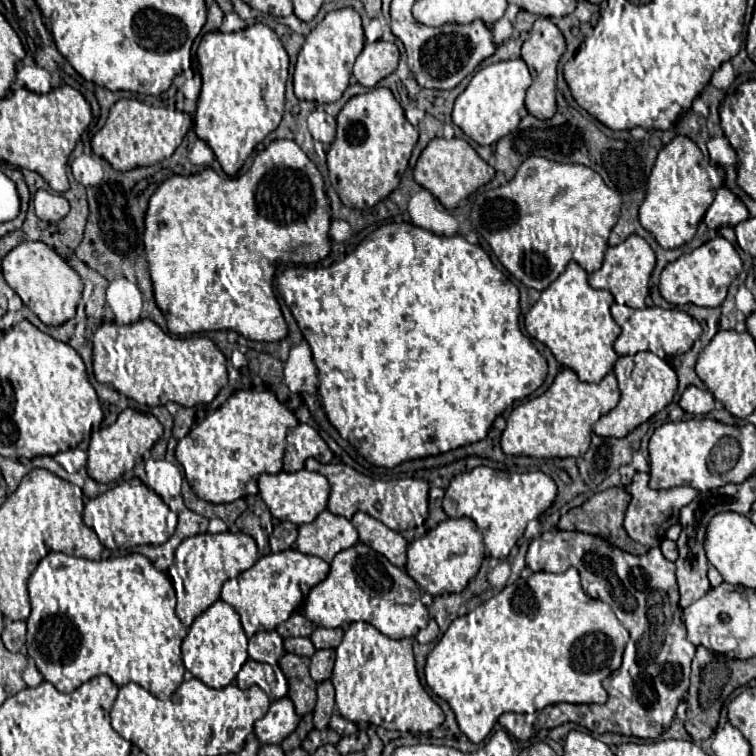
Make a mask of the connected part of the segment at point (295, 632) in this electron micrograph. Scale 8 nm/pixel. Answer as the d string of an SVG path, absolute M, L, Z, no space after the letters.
M300 612L292 614L286 622L282 622L276 632L282 636L282 638L290 638L290 636L310 636L314 632L314 624Z

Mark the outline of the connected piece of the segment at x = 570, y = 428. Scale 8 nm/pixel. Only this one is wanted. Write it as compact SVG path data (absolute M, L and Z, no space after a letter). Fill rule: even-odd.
M562 368L552 386L538 398L520 402L508 416L508 426L502 432L502 450L512 456L534 458L568 458L582 456L590 446L592 424L616 408L620 390L614 372L608 372L598 384L582 382L574 370Z

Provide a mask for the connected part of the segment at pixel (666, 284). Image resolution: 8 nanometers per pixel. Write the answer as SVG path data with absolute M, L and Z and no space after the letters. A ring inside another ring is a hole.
M714 238L696 248L690 254L682 254L676 262L670 262L660 274L660 294L666 302L682 306L682 304L696 304L696 306L710 306L716 308L724 302L726 292L734 278L742 270L742 260L736 248L726 238Z

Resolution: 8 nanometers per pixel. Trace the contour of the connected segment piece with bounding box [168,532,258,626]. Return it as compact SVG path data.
M244 532L222 534L198 534L182 540L174 554L174 563L168 575L176 594L176 614L184 626L190 626L210 604L220 598L220 588L228 578L236 578L240 572L254 566L258 560L256 540Z

